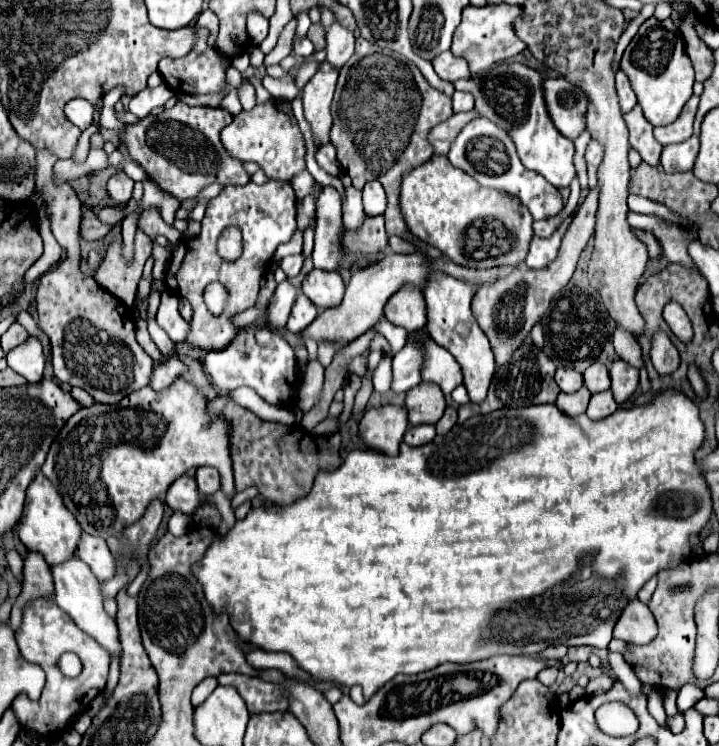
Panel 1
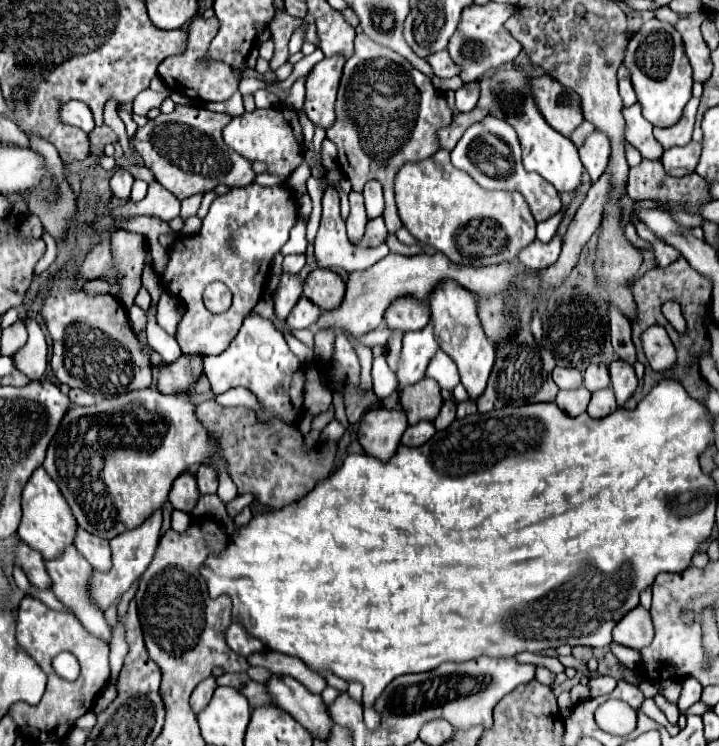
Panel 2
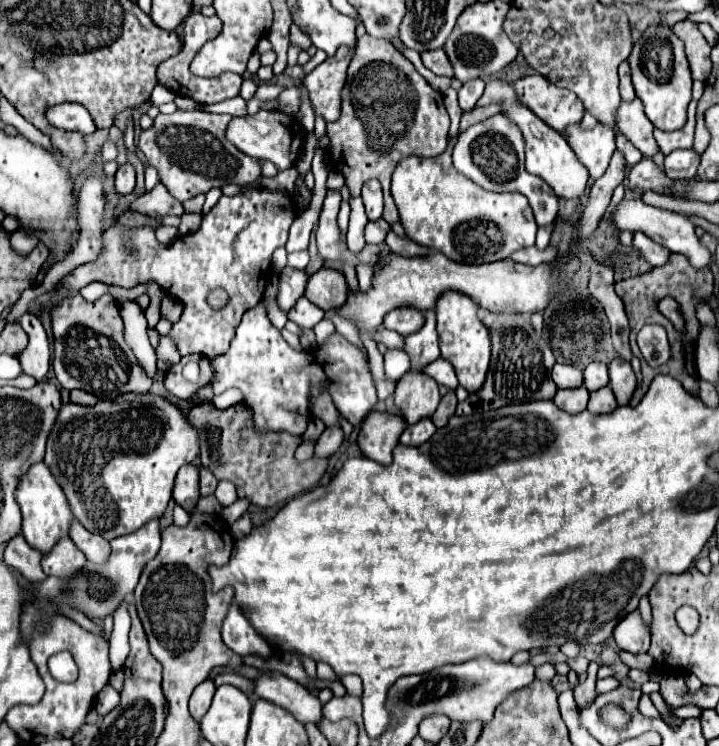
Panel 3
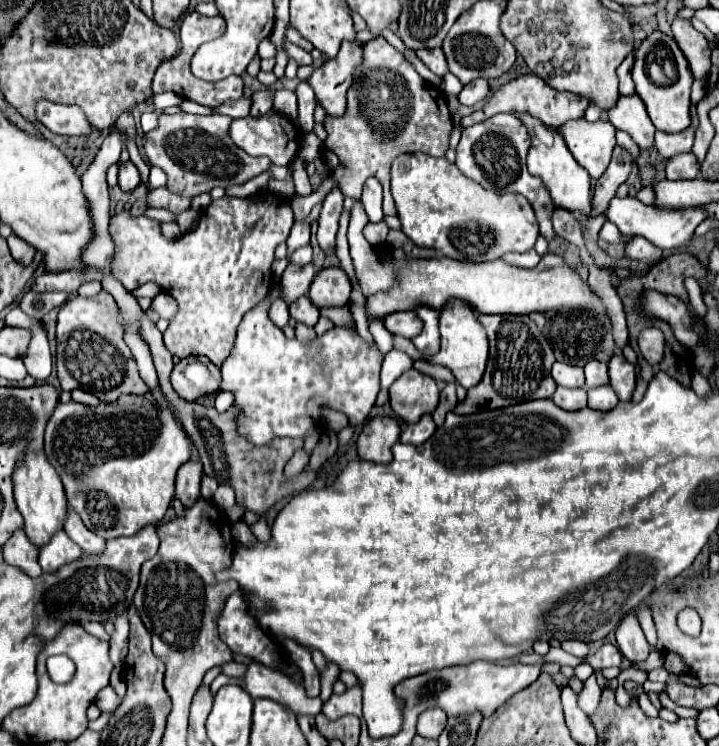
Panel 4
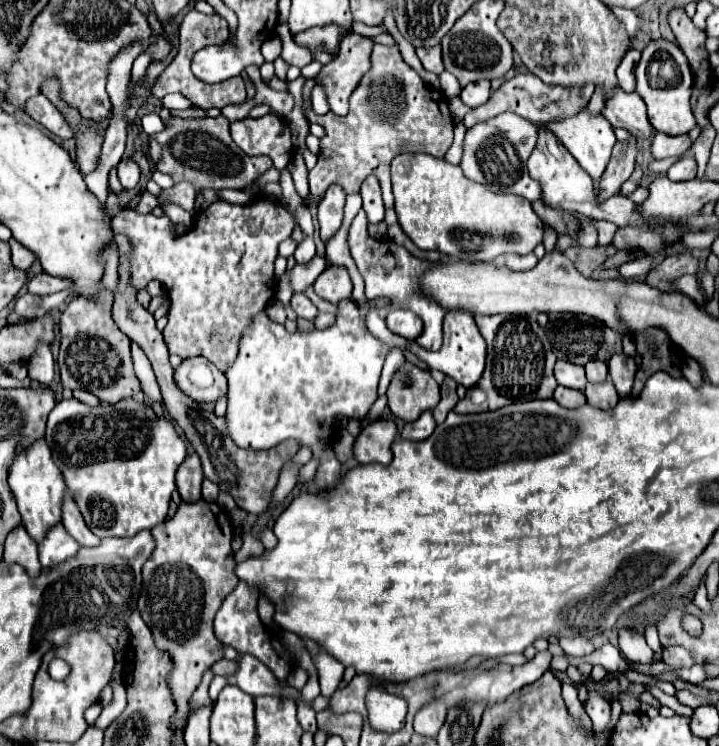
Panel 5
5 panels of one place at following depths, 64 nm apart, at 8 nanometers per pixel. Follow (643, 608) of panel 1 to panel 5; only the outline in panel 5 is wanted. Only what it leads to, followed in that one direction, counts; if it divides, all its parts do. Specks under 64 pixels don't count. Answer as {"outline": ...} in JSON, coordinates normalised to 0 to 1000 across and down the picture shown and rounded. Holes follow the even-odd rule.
{"outline":[[[865,842],[860,847],[860,869],[876,887],[898,887],[898,890],[907,887],[910,874],[898,863],[896,853],[890,847],[885,847],[882,842]]]}

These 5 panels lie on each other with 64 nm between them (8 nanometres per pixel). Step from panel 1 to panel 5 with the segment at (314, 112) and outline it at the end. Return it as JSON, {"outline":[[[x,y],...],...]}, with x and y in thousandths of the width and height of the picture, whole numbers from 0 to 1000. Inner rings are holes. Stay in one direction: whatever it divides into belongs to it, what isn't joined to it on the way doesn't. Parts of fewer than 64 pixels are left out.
{"outline":[[[487,43],[473,56],[473,72],[456,83],[437,110],[451,118],[459,150],[467,155],[484,153],[484,131],[498,115],[501,105],[515,94],[515,70],[520,56]]]}

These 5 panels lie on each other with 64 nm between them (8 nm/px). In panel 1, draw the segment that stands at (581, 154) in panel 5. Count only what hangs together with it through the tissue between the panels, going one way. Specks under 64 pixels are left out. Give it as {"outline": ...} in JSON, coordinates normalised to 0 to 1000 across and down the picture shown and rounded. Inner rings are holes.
{"outline":[[[821,188],[818,198],[815,198],[815,220],[818,220],[818,239],[821,239],[821,252],[829,249],[829,231],[832,223],[840,212],[840,198],[834,193],[829,193],[829,188]]]}

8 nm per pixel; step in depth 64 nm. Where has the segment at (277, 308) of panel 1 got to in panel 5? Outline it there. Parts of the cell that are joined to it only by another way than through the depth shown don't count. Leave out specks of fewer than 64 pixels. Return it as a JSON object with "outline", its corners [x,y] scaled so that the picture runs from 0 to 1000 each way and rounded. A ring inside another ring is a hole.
{"outline":[[[437,343],[437,349],[431,349],[428,354],[412,354],[401,370],[403,370],[403,383],[409,389],[409,394],[423,391],[431,381],[437,381],[437,375],[442,373],[442,367],[448,367],[448,362],[453,359],[453,349],[445,343]]]}

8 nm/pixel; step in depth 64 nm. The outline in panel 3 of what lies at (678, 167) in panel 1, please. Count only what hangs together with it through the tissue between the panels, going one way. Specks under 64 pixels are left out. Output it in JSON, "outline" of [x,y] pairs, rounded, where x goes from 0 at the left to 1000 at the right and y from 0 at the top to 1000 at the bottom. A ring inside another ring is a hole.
{"outline":[[[965,198],[940,201],[924,212],[926,236],[935,241],[957,241],[968,236],[974,220],[974,206]]]}

